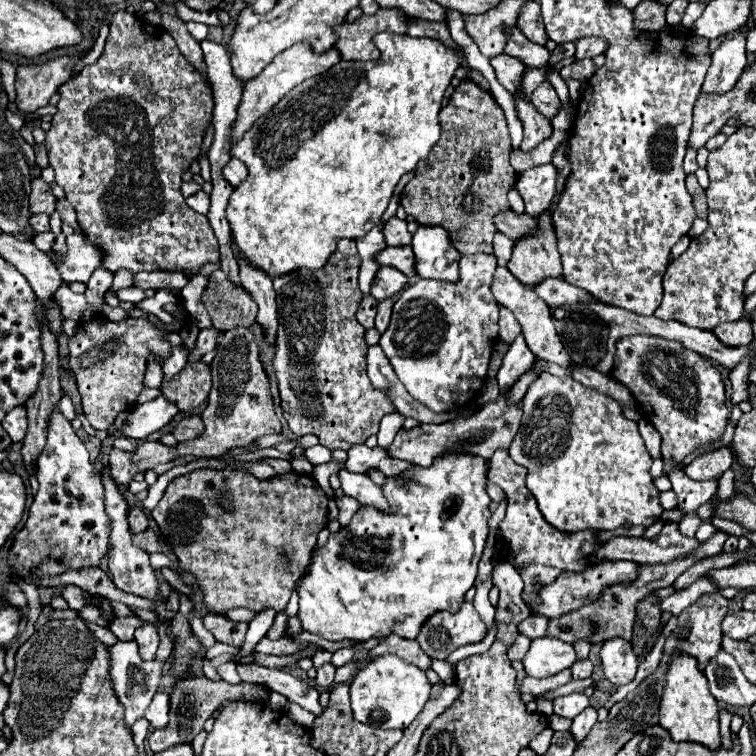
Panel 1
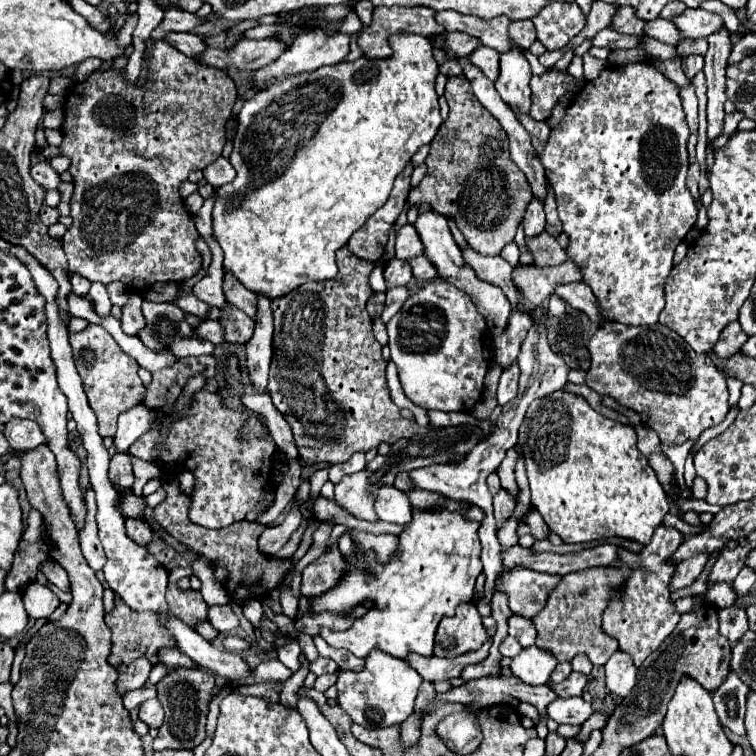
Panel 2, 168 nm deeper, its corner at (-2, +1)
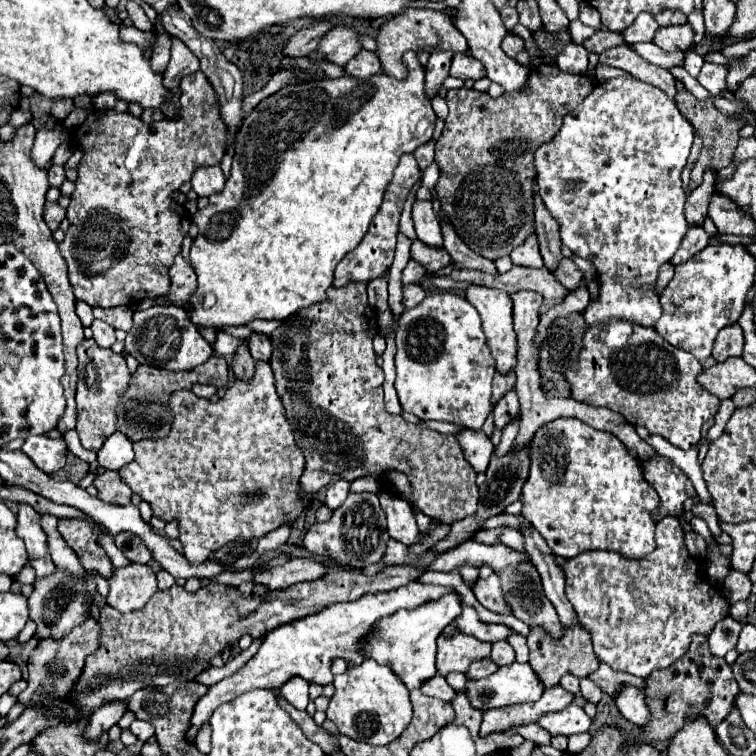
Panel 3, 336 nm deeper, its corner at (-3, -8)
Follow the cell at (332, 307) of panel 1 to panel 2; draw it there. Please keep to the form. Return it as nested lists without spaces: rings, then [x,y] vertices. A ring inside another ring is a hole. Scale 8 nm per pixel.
[[[347,247],[337,251],[339,273],[331,281],[309,281],[295,291],[273,299],[273,361],[269,371],[269,395],[273,405],[285,415],[287,423],[293,429],[295,445],[299,447],[301,459],[307,463],[343,463],[355,451],[369,451],[381,441],[395,443],[401,437],[411,437],[415,433],[427,431],[421,429],[415,421],[401,417],[399,407],[389,397],[389,387],[385,379],[387,361],[381,357],[381,345],[373,337],[371,317],[367,315],[365,303],[373,293],[369,287],[369,273],[373,263],[365,259],[355,259]]]

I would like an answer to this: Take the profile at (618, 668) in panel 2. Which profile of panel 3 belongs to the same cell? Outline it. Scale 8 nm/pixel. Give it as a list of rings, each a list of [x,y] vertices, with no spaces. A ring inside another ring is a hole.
[[[624,686],[620,690],[620,694],[616,696],[616,706],[622,712],[622,716],[626,720],[630,720],[632,724],[636,724],[636,726],[648,724],[650,712],[648,712],[648,706],[644,702],[642,690],[638,690],[634,686]]]

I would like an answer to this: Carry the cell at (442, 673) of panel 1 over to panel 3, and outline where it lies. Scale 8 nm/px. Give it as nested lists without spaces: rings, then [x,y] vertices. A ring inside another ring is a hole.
[[[570,704],[568,708],[560,710],[560,712],[550,712],[544,714],[538,724],[548,730],[552,736],[556,734],[564,734],[564,736],[572,736],[572,734],[582,734],[588,732],[592,720],[586,716],[586,712],[582,710],[582,706],[578,704]]]

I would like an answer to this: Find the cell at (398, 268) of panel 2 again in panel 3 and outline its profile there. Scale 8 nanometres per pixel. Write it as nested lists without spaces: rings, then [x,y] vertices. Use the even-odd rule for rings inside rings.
[[[410,260],[408,266],[406,266],[404,272],[402,272],[402,282],[404,282],[404,284],[414,284],[414,282],[418,282],[424,274],[426,274],[426,268],[424,268],[422,264],[418,264],[416,260]]]

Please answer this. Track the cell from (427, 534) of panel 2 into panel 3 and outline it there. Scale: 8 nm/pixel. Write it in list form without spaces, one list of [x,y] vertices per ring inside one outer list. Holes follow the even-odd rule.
[[[456,592],[442,596],[438,602],[426,602],[416,610],[400,610],[384,620],[376,622],[364,642],[364,658],[374,658],[380,664],[392,666],[400,682],[408,690],[420,688],[424,680],[436,676],[436,638],[444,626],[448,626],[462,612],[460,596]]]

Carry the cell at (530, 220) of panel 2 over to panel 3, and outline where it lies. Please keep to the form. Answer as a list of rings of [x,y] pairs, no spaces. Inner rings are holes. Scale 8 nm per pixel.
[[[532,234],[522,246],[514,248],[510,254],[510,260],[514,266],[528,266],[528,268],[544,268],[536,234]]]

